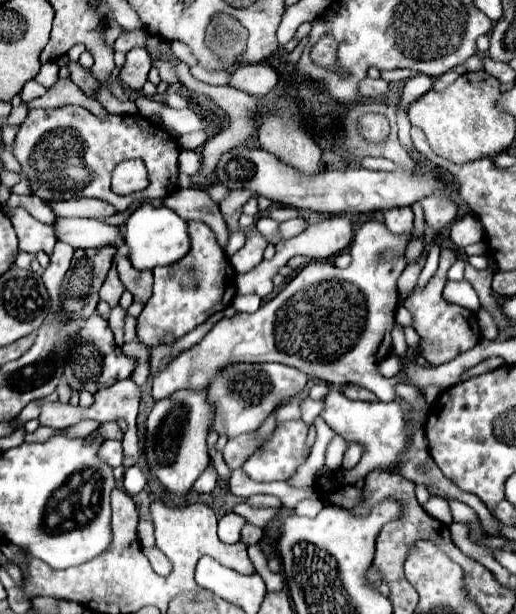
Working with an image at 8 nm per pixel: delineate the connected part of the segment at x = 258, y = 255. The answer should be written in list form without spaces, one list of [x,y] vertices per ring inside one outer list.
[[[249,226],[245,232],[247,232],[245,246],[229,258],[231,266],[237,272],[247,272],[247,270],[255,268],[263,260],[263,250],[269,246],[269,240],[255,226]]]

